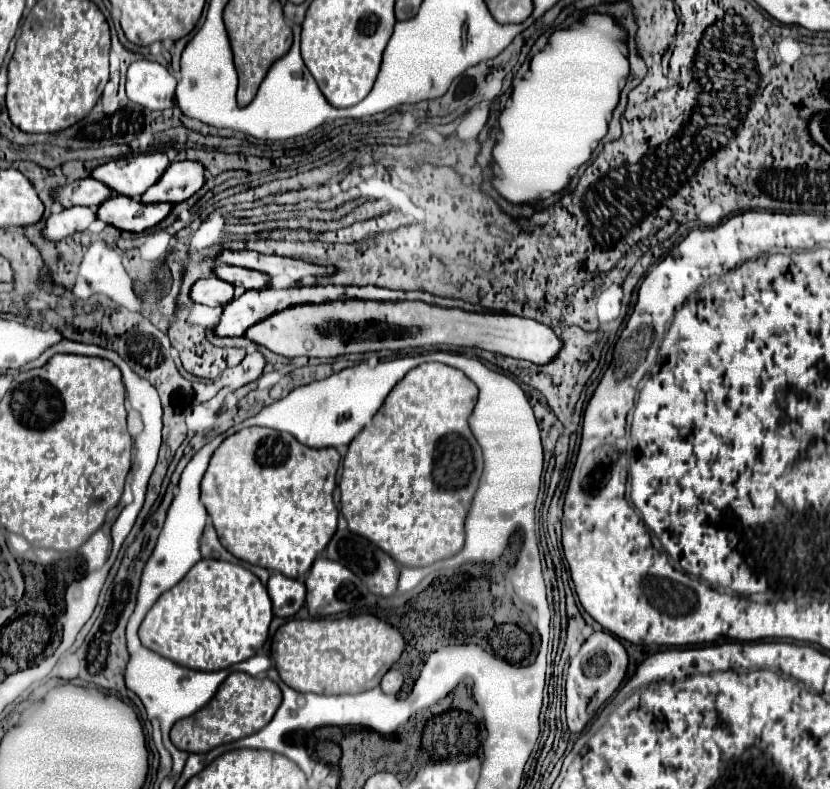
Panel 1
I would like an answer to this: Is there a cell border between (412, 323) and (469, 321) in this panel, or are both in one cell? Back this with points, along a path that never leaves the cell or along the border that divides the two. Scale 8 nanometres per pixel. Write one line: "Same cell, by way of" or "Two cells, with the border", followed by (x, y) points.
Same cell, by way of (440, 320)

